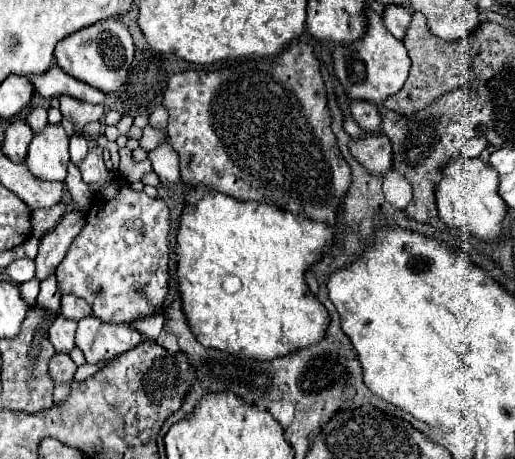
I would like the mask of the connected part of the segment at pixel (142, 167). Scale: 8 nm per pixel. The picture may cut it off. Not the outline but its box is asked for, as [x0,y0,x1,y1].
[120,148,152,182]

